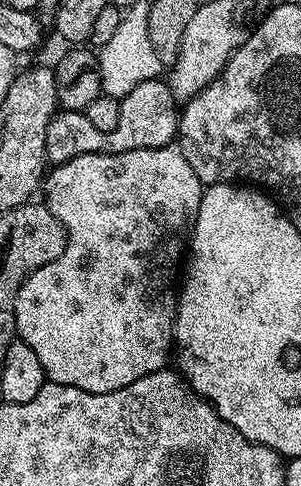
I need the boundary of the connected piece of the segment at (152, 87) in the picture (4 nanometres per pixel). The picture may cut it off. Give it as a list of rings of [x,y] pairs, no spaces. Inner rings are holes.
[[[166,79],[141,82],[141,86],[129,90],[129,94],[121,97],[119,105],[121,122],[117,122],[117,127],[108,132],[97,130],[97,126],[93,126],[93,122],[89,122],[89,118],[83,112],[56,111],[55,117],[49,122],[49,134],[45,134],[48,165],[64,164],[81,154],[160,148],[178,137],[181,108]]]

